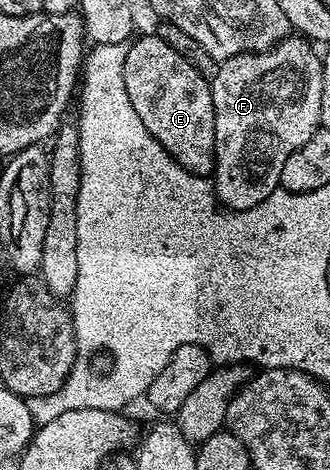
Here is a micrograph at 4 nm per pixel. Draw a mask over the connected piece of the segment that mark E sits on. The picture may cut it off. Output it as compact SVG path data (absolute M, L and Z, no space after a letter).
M148 32L143 38L135 37L126 46L124 56L124 88L136 116L144 120L144 128L169 152L182 167L193 174L210 176L214 173L214 145L216 144L216 112L212 104L211 81L205 79L197 68L181 55L180 52L166 44L154 32Z

